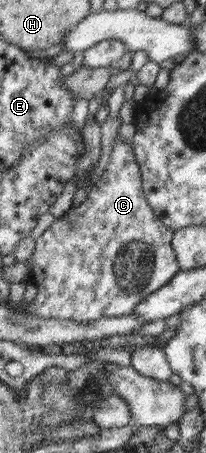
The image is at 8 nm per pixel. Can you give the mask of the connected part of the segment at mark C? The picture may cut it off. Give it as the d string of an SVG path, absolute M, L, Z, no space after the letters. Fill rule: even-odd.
M115 141L111 152L111 161L107 164L105 172L99 176L94 184L94 189L89 192L89 196L80 202L77 206L72 206L66 213L60 217L55 217L51 226L47 228L40 237L35 240L35 251L29 259L26 260L29 264L29 282L32 282L37 287L37 295L34 300L27 305L27 312L33 316L40 318L55 318L73 320L76 322L89 322L103 318L113 318L123 315L133 315L135 307L139 302L167 284L172 276L180 269L176 259L175 251L173 250L171 241L174 231L168 226L165 226L158 216L151 210L151 207L146 203L143 189L141 189L141 170L139 163L132 151L132 143L123 141Z

